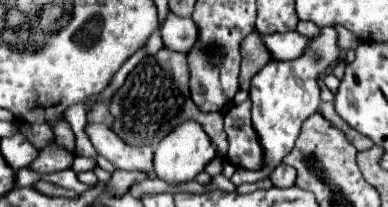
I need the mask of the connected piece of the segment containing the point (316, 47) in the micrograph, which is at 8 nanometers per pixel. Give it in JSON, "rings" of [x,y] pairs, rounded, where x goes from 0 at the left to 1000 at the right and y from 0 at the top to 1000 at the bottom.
{"rings":[[[838,126],[838,135],[827,135],[827,164],[817,184],[807,184],[807,203],[796,213],[791,251],[776,280],[745,290],[745,300],[704,290],[652,367],[647,425],[642,425],[642,473],[652,493],[647,570],[652,570],[652,618],[668,647],[668,686],[678,715],[678,812],[668,812],[668,821],[611,812],[606,841],[595,850],[595,879],[606,899],[693,860],[704,812],[729,783],[729,763],[740,754],[740,734],[750,734],[750,715],[760,696],[760,667],[771,657],[776,599],[802,551],[812,551],[827,502],[817,377],[843,338],[843,319],[863,309],[869,290],[874,290],[869,155],[848,126]]]}

